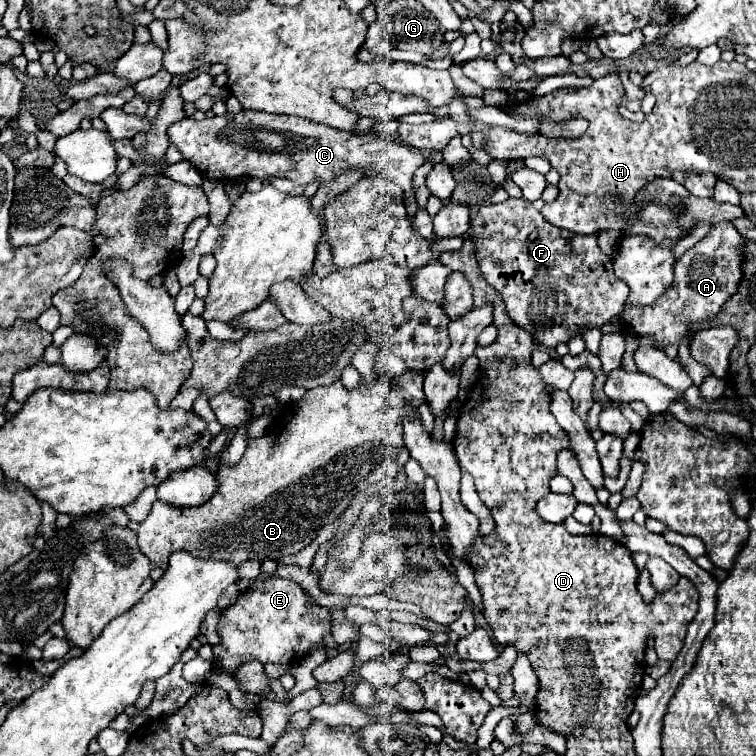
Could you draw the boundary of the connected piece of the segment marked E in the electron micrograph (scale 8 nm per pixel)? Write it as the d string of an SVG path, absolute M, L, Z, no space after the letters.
M273 578L253 586L247 592L241 592L233 606L229 606L219 618L219 638L221 642L213 648L215 664L235 674L237 666L249 660L259 662L279 662L289 664L317 644L323 644L325 636L331 630L331 612L329 608L319 606L317 602L305 596L305 588L293 578Z

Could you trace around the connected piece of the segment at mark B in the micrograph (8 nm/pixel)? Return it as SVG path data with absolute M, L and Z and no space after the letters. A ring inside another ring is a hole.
M409 370L395 382L377 380L363 392L359 388L345 390L339 380L331 386L307 390L299 402L285 410L283 428L271 428L265 436L247 440L247 452L237 464L219 464L219 488L211 500L195 508L175 508L157 500L145 522L137 528L139 548L151 560L151 566L159 566L163 570L167 568L169 554L175 550L187 550L199 558L211 556L229 560L233 564L241 564L249 558L263 562L265 558L281 560L297 554L325 524L349 506L357 492L387 476L395 476L395 458L403 446L403 406L411 402L417 408L425 400L423 374L425 372Z

